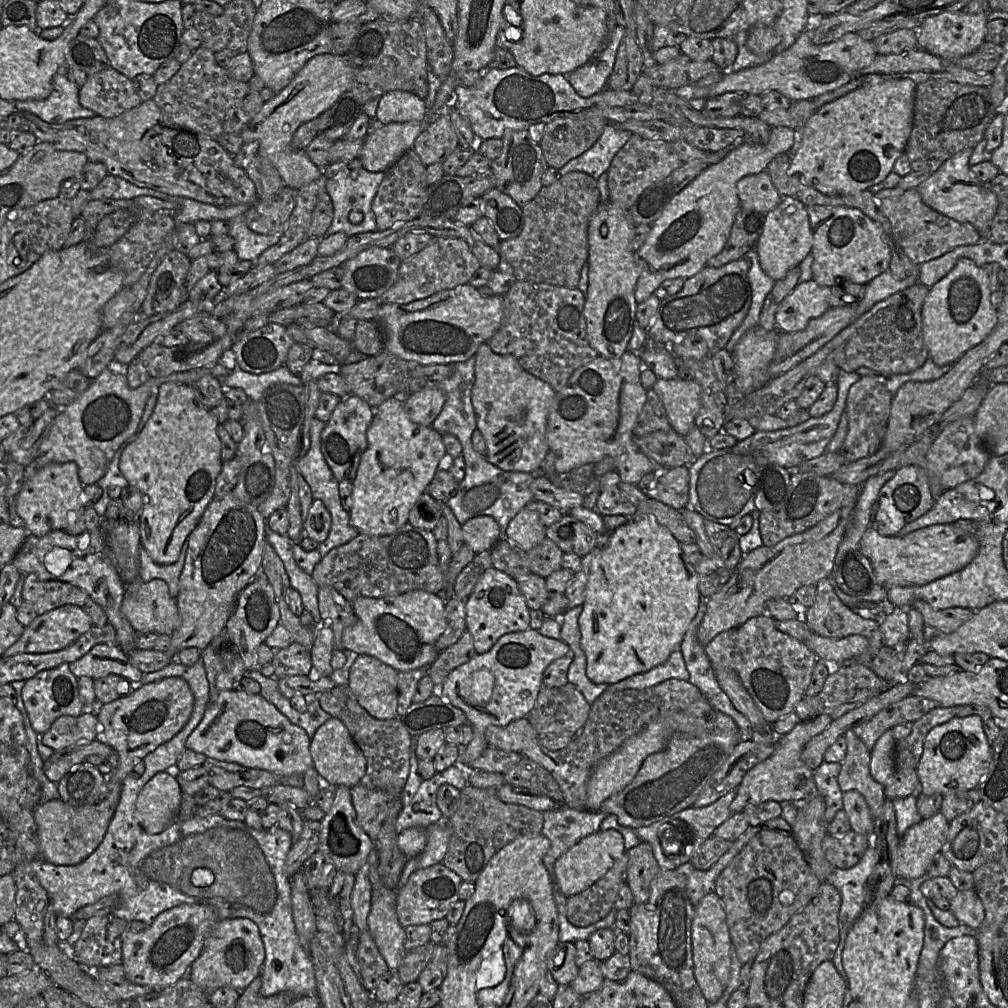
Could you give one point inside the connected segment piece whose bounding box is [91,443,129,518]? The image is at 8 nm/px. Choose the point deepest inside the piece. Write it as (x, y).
(114, 485)

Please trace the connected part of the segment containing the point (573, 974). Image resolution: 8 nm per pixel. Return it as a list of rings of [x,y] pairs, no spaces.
[[[558,943],[547,958],[547,969],[552,978],[561,986],[570,986],[578,976],[579,967],[575,963],[576,947],[574,943]]]

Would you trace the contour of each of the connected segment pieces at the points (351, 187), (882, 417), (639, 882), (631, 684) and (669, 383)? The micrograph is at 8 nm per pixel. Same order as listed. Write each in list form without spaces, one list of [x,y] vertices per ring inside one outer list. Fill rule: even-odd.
[[[363,167],[356,178],[338,177],[327,179],[326,192],[333,204],[333,219],[325,237],[344,232],[348,237],[377,231],[372,202],[385,172],[369,172]],[[351,211],[360,211],[363,219],[359,224],[349,221]]]
[[[864,375],[849,389],[846,399],[848,431],[840,453],[846,462],[854,462],[876,453],[885,436],[893,395],[887,387],[887,377]]]
[[[641,841],[629,849],[627,865],[627,884],[630,887],[634,904],[646,902],[650,894],[650,884],[661,870],[649,843]]]
[[[678,649],[673,651],[664,663],[647,672],[635,674],[617,683],[610,684],[608,685],[607,691],[643,689],[671,678],[685,681],[688,681],[690,678],[683,655]]]
[[[658,378],[652,387],[660,398],[672,429],[685,437],[696,426],[695,419],[701,407],[701,388],[695,380]]]

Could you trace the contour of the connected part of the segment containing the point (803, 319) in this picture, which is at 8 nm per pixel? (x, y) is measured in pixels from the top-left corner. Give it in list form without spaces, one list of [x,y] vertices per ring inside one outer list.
[[[815,280],[799,282],[777,310],[776,328],[783,332],[803,330],[810,320],[823,315],[829,308],[831,287],[820,286]]]

